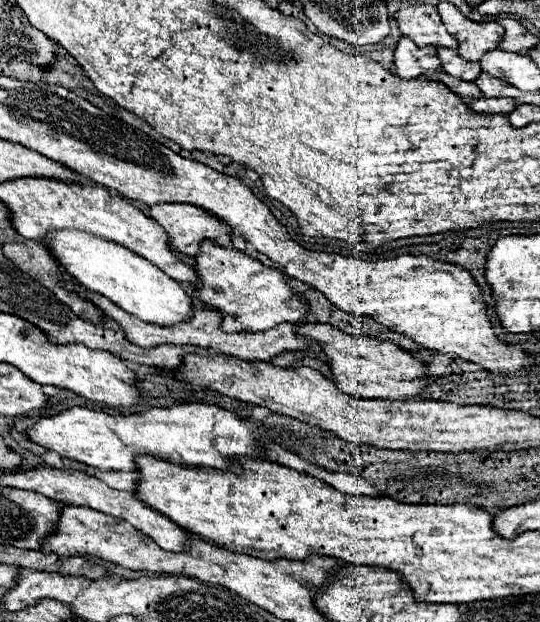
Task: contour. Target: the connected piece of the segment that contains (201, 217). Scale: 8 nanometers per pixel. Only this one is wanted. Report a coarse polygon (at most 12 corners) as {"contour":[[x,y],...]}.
{"contour":[[152,204],[168,246],[196,256],[206,238],[232,248],[230,228],[190,204]]}

